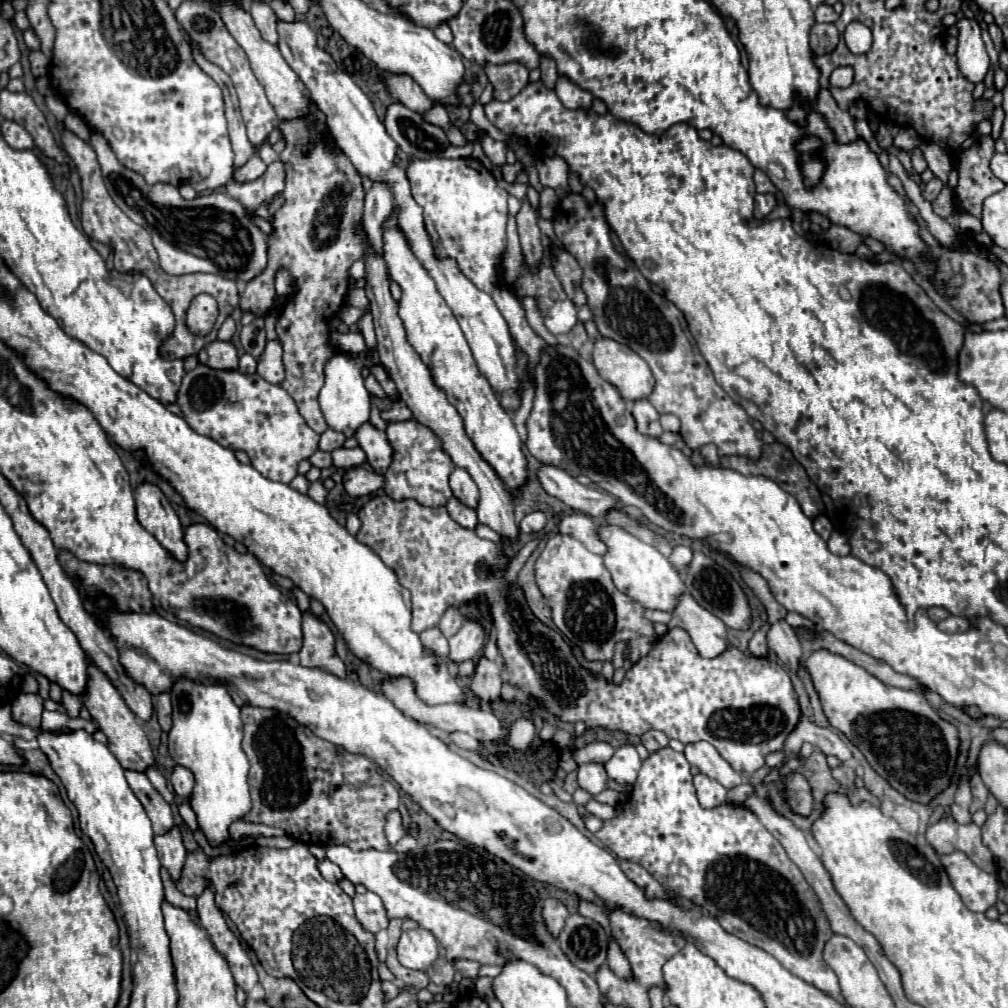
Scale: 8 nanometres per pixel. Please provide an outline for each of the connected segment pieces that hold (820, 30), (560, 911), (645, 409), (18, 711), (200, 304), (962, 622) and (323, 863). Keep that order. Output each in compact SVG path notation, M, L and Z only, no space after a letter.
M814 24L810 30L810 50L814 56L832 52L838 46L838 30L834 24Z
M548 898L548 900L544 900L542 916L544 916L544 920L546 920L548 930L550 930L554 936L558 936L560 930L564 928L564 920L568 918L568 910L566 910L566 906L564 906L560 900Z
M644 398L644 400L636 400L632 404L632 416L636 418L638 430L642 434L648 436L662 436L662 426L660 426L660 414L656 412L656 408Z
M18 694L12 702L12 714L14 720L32 728L40 726L42 716L42 696L40 694Z
M198 294L190 308L188 308L188 316L186 316L186 324L194 334L208 334L216 322L218 316L218 304L212 296L208 294Z
M948 616L946 620L942 620L938 624L938 628L944 632L964 632L964 630L968 630L968 626L970 626L970 622L964 616Z
M326 858L318 862L318 870L320 870L322 878L324 878L324 880L328 880L328 882L338 882L338 880L342 878L340 868L338 868L336 864L332 864L330 860L326 860Z

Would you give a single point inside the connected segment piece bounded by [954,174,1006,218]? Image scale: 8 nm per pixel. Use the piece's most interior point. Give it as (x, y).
(970, 194)

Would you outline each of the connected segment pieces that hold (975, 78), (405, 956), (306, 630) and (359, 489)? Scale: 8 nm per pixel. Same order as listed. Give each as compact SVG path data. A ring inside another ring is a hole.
M962 18L956 22L958 28L958 66L960 72L970 80L970 82L980 82L984 80L988 66L990 66L990 58L986 54L984 42L982 42L982 30L980 24L976 20L968 20Z
M416 928L402 932L396 952L404 968L426 970L438 958L438 942L430 930Z
M310 610L302 614L302 648L300 664L312 668L324 668L340 678L346 678L344 662L334 652L334 634L324 620Z
M362 466L350 468L344 474L344 488L354 498L366 496L366 494L374 494L382 486L384 486L384 476L378 474L378 472L374 472L374 470L366 470Z

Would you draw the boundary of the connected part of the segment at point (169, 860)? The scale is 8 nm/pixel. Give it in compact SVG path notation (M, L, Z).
M172 826L168 832L156 834L154 844L156 844L156 850L158 850L162 866L170 872L172 880L176 880L180 876L180 872L182 872L184 856L186 856L186 848L182 844L180 828Z

